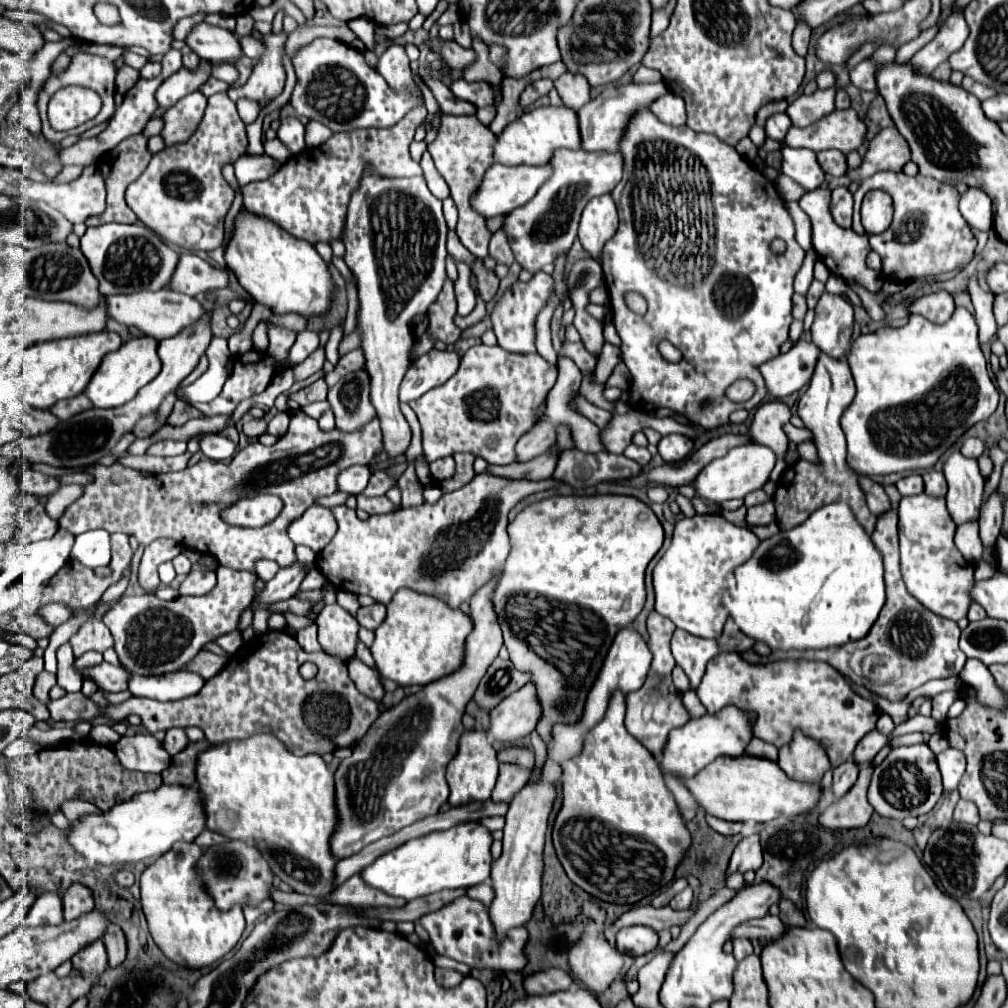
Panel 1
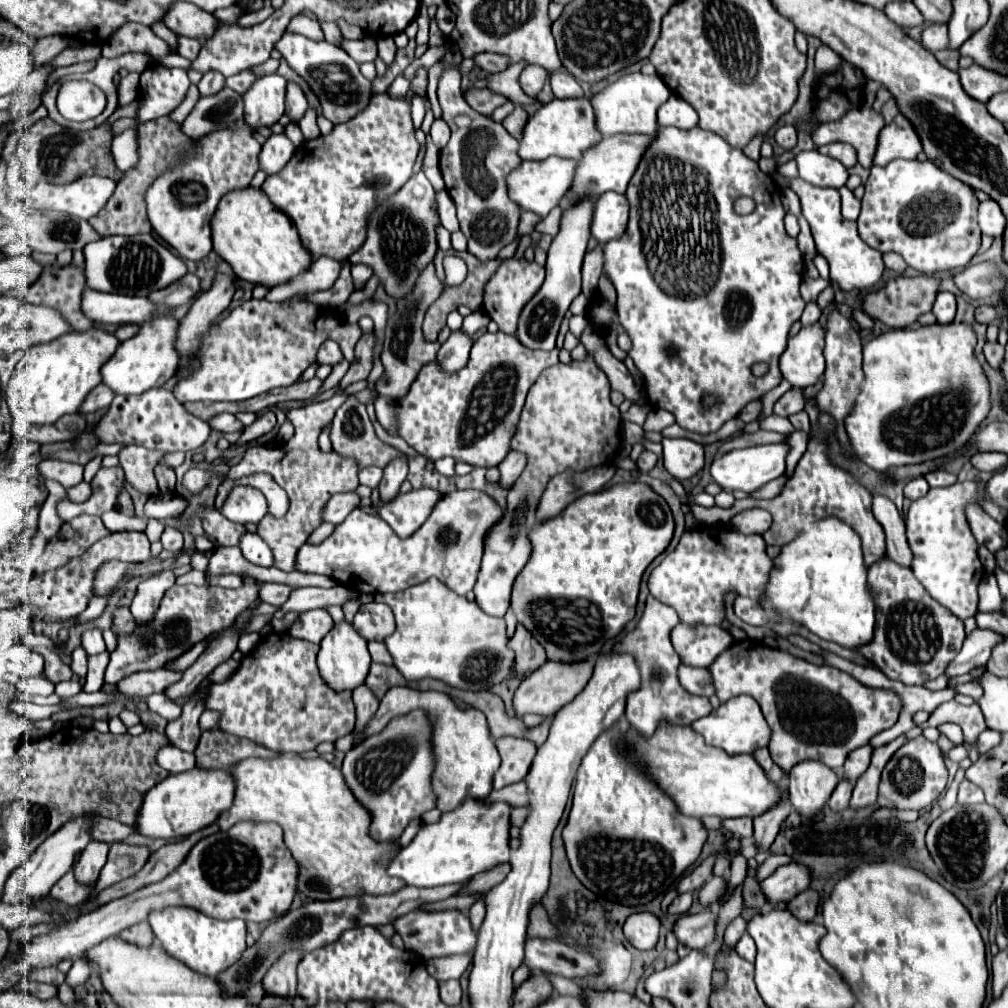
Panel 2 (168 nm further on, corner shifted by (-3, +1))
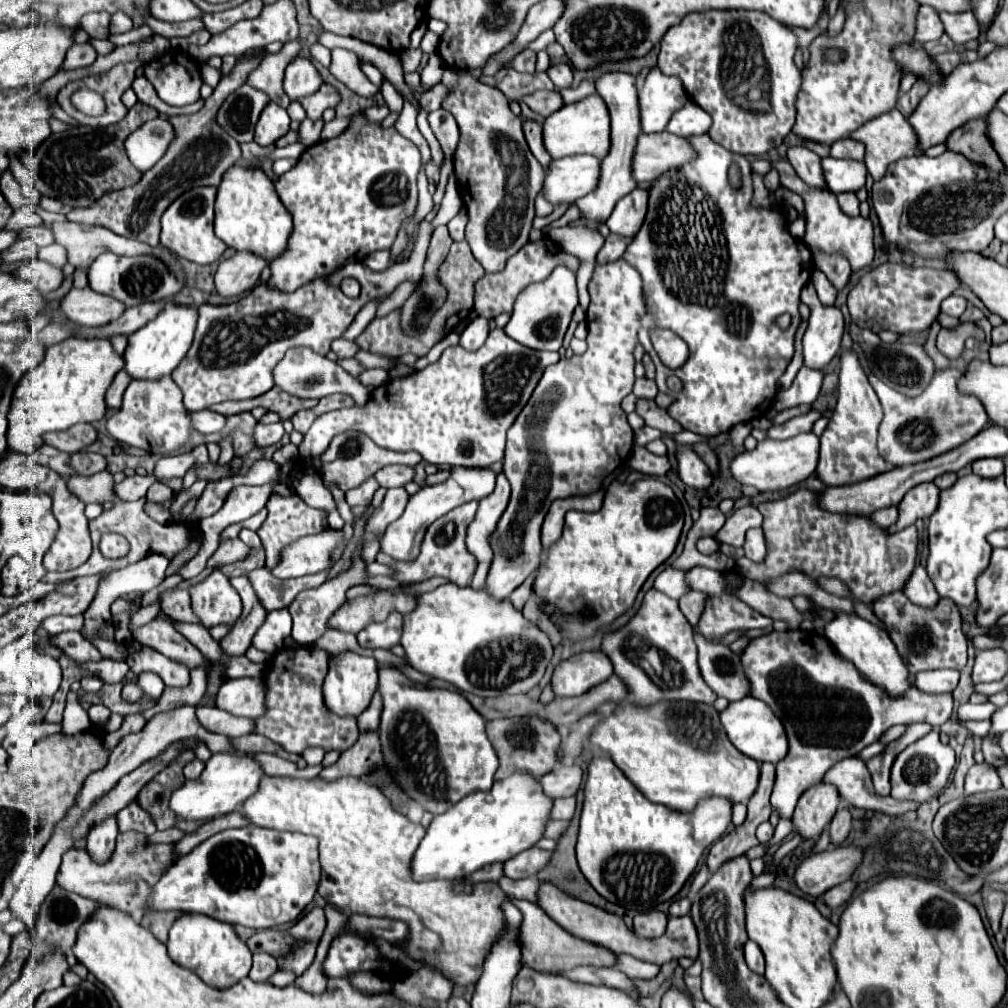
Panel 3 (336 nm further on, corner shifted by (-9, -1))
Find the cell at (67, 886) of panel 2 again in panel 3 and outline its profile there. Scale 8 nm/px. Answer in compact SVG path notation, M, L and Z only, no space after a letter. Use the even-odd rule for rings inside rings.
M119 832L115 842L115 852L105 864L95 862L87 848L73 846L63 854L63 862L57 874L57 884L65 890L71 890L79 896L91 898L105 906L113 906L127 914L145 914L149 908L149 896L153 886L159 882L163 872L177 860L175 844L151 844L147 836L139 832ZM137 876L137 882L135 882Z

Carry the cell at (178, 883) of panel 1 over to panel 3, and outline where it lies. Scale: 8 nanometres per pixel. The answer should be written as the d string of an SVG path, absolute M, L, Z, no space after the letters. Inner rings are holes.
M185 914L171 926L167 954L175 964L195 972L203 982L207 982L207 986L213 986L217 990L231 988L251 970L249 948L237 936L233 926L203 914Z

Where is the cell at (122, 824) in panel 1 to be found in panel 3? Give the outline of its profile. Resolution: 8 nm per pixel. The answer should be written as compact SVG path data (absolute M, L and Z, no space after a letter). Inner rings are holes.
M235 748L233 752L217 752L205 762L205 770L199 780L187 780L177 792L173 792L169 808L179 820L209 820L221 814L229 814L243 808L243 802L257 792L261 778L263 770L251 754Z

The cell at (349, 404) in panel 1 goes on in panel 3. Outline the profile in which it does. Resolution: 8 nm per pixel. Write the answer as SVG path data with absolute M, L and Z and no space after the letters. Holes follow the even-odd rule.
M339 434L339 438L333 438L333 442L329 444L329 448L321 454L321 468L319 468L319 476L323 480L323 486L327 490L331 490L333 486L341 488L343 492L357 488L365 482L365 478L373 476L377 470L389 466L389 464L407 464L407 466L417 466L421 462L419 454L413 452L393 452L387 448L377 446L371 438L365 438L361 434Z

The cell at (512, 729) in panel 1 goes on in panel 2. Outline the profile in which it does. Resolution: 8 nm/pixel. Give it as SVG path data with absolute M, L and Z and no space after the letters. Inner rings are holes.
M545 662L543 668L535 670L531 676L527 676L519 688L513 694L513 710L515 718L523 718L525 714L541 714L549 718L563 706L567 706L587 684L593 672L593 662L587 664L555 664L555 662Z

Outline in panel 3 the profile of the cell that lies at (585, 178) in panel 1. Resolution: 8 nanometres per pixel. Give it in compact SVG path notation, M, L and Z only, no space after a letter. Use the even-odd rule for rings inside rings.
M667 130L657 132L657 134L641 134L637 140L637 150L635 150L635 158L633 158L633 176L637 182L651 182L651 180L659 178L661 174L665 174L665 170L669 172L671 168L685 166L695 156L697 154L687 138L675 136Z

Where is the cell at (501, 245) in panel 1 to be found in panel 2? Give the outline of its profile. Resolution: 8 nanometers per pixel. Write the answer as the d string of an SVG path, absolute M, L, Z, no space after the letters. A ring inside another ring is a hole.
M521 212L521 218L519 218L519 228L517 228L517 236L531 234L531 232L533 232L535 222L539 222L539 220L541 220L541 218L533 216L533 212Z

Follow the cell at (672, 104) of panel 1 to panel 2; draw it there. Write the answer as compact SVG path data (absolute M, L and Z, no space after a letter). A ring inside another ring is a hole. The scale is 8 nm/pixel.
M669 96L669 100L665 104L661 104L659 112L659 124L661 126L679 126L683 130L689 130L689 128L695 128L697 126L697 114L695 110L679 96Z

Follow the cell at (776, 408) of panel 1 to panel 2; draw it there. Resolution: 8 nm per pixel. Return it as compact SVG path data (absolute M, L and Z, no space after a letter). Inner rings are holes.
M791 388L789 392L785 392L773 406L773 414L777 416L793 416L797 412L801 412L805 406L805 398L803 392L799 388Z

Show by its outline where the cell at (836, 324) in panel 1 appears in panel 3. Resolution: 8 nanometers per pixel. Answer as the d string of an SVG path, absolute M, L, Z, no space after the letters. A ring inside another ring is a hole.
M845 350L841 354L839 364L839 400L835 406L835 412L831 416L831 422L827 430L821 436L821 452L819 452L819 464L817 464L817 478L825 486L847 486L857 484L861 480L869 480L877 474L889 472L895 466L881 458L877 450L877 428L881 424L881 404L875 396L875 390L871 388L857 354L851 350Z

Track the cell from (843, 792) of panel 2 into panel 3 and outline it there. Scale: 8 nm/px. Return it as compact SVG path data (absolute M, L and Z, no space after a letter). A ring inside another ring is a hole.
M839 808L831 822L831 844L841 846L851 832L851 814L847 808Z

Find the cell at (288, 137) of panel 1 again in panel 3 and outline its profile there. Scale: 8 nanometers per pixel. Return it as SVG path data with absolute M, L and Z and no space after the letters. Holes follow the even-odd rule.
M297 56L285 70L283 90L291 100L313 94L323 84L323 78L309 58Z

